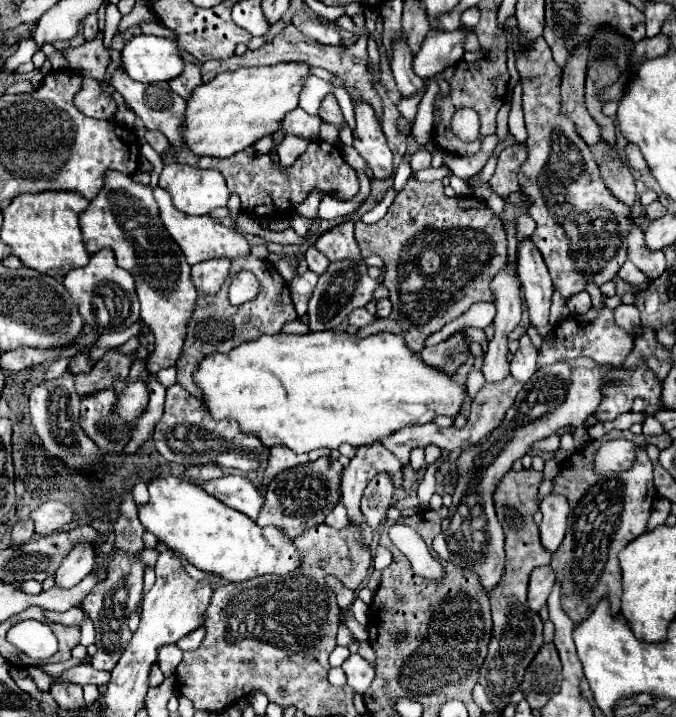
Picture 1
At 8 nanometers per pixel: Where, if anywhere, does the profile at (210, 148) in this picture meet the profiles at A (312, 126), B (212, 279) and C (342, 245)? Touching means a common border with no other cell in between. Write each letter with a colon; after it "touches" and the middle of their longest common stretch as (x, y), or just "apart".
A: touches (286, 115)
B: apart
C: apart

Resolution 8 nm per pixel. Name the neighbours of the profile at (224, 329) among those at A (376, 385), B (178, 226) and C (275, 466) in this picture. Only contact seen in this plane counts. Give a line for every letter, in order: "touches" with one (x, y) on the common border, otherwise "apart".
A: touches (225, 353)
B: touches (240, 257)
C: apart

